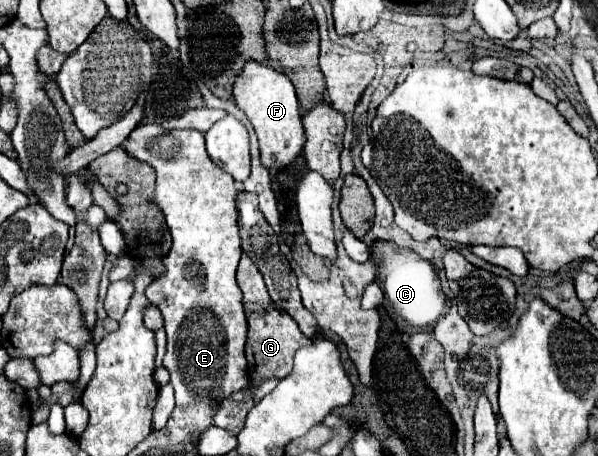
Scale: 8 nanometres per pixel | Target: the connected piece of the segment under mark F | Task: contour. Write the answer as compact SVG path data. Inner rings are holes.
M257 61L245 63L243 73L233 85L233 97L237 107L251 121L261 149L261 165L265 169L285 169L291 165L305 145L303 123L301 123L301 105L295 95L293 83L275 69L259 65Z

